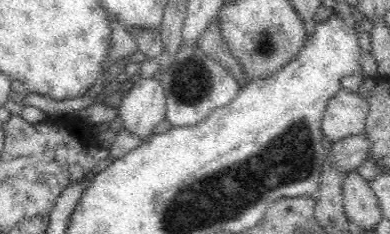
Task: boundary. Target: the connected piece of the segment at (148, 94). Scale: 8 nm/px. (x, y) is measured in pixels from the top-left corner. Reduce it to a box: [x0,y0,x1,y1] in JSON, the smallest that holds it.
[118,76,166,137]

